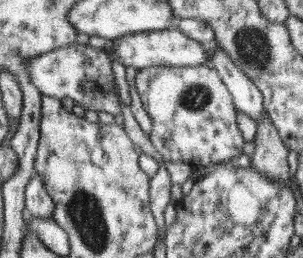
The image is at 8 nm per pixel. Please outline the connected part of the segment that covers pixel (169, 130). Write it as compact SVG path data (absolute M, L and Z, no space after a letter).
M156 65L140 69L135 84L142 106L151 118L149 139L165 161L210 167L228 163L243 153L245 138L238 129L238 108L229 87L212 66Z

